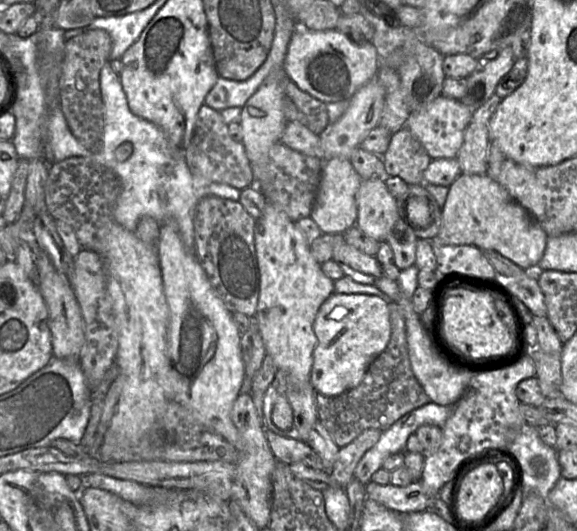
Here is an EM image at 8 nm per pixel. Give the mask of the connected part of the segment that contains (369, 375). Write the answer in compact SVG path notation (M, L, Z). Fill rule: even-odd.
M389 302L391 336L387 347L370 364L362 381L338 395L315 393L318 420L324 425L335 444L341 448L366 429L387 430L398 419L430 402L429 396L416 379L409 360L406 326L401 310Z

